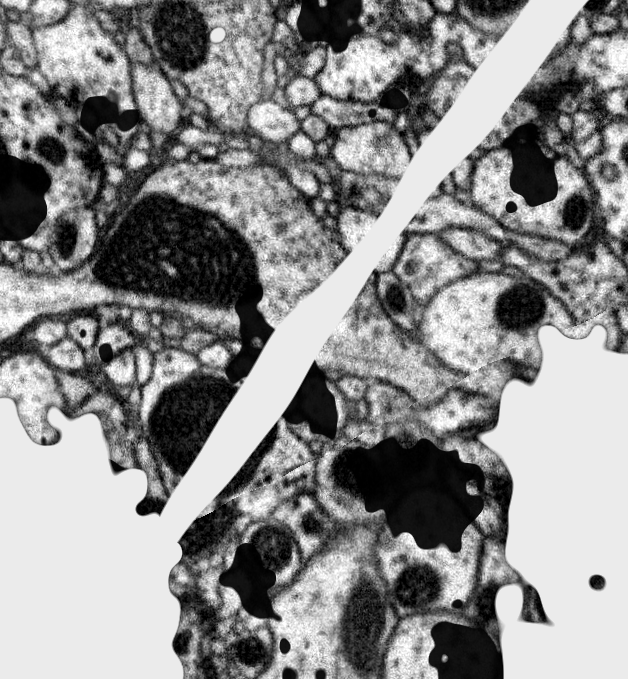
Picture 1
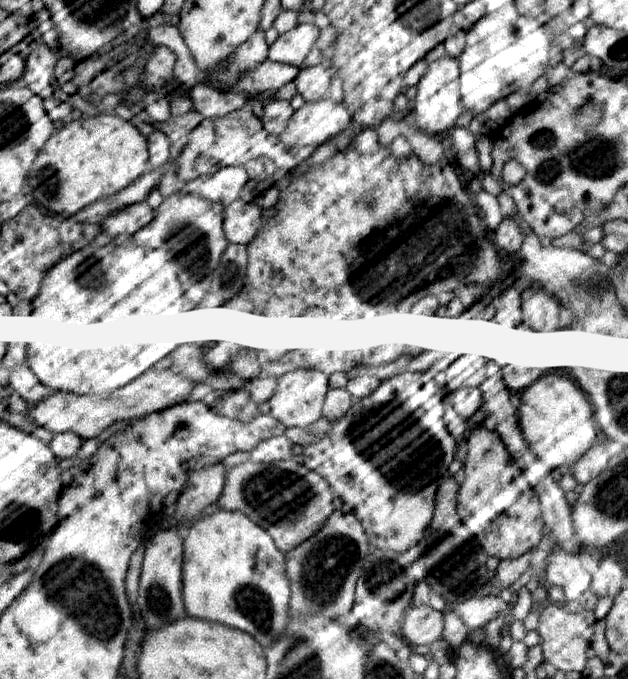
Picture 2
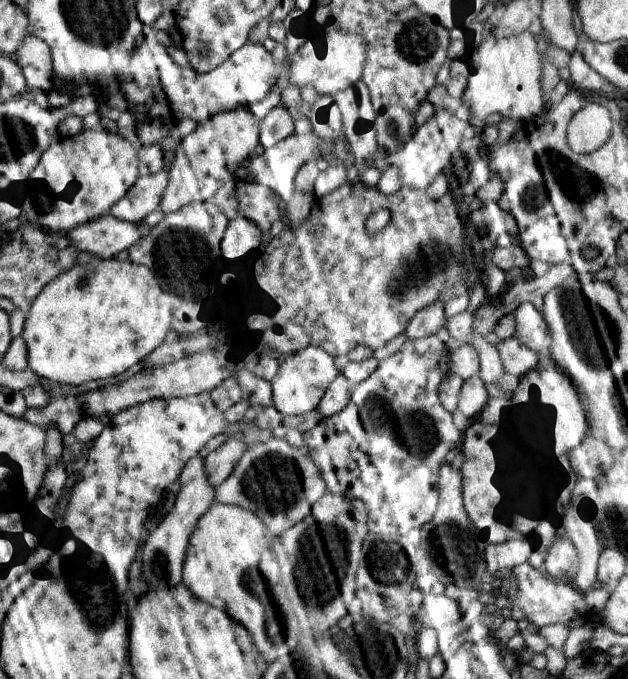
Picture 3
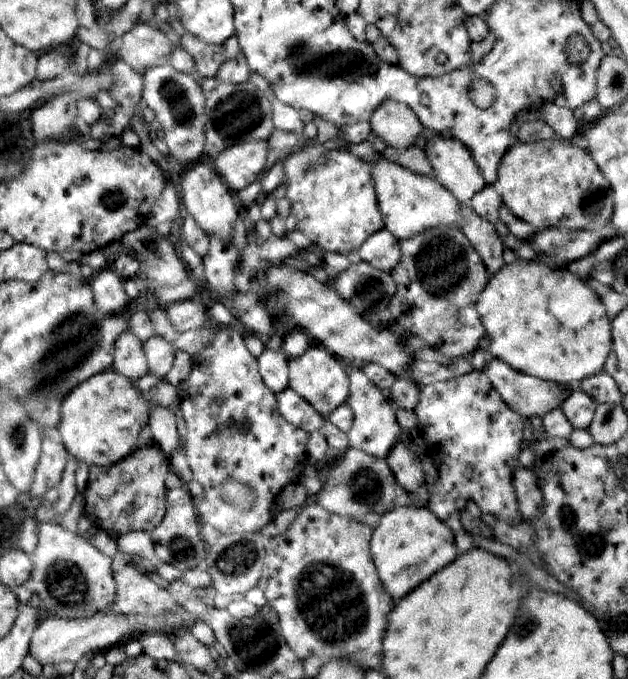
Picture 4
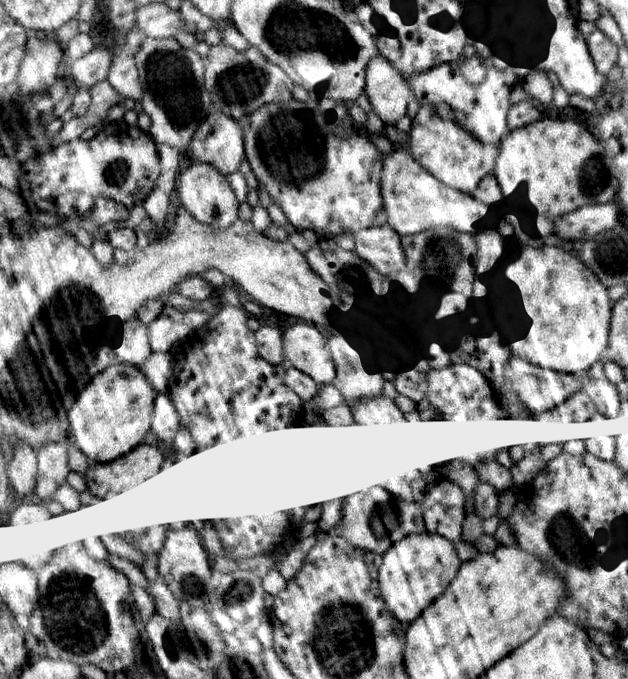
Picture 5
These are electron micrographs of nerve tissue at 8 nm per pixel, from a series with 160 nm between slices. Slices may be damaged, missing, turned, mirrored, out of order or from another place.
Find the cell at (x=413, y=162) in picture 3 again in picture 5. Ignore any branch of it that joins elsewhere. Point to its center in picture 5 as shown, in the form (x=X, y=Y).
(x=209, y=197)

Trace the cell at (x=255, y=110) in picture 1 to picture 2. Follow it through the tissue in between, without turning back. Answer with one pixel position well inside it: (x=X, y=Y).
(x=310, y=126)

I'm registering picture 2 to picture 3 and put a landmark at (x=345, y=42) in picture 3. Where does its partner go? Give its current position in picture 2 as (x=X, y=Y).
(x=347, y=17)

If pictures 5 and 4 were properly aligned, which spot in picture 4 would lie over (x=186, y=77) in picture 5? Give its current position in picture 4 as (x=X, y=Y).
(x=192, y=109)

